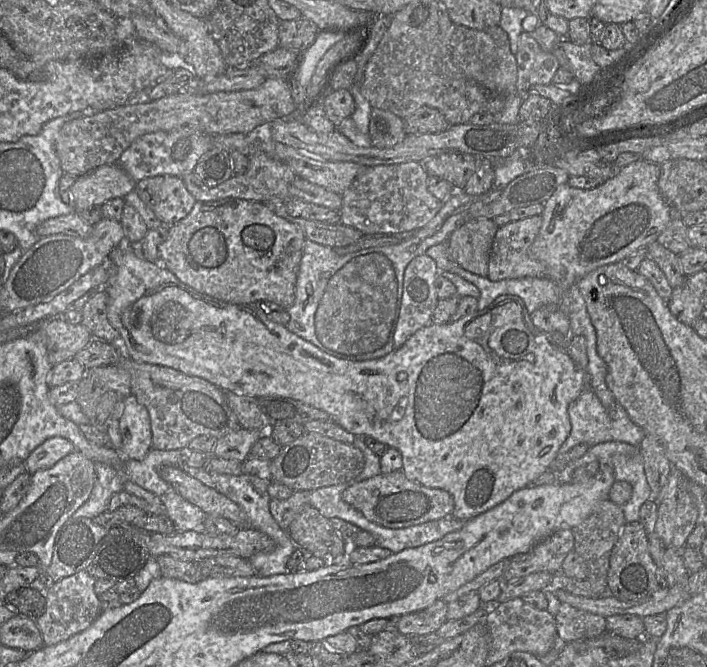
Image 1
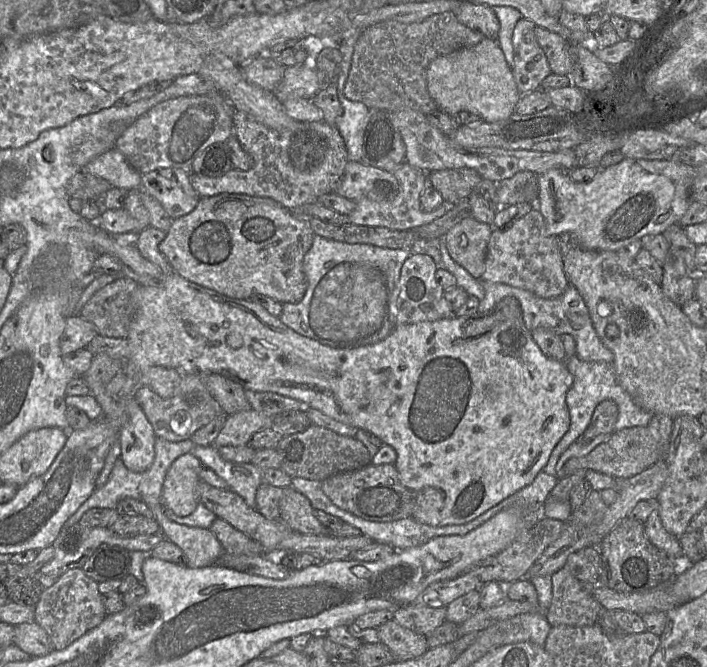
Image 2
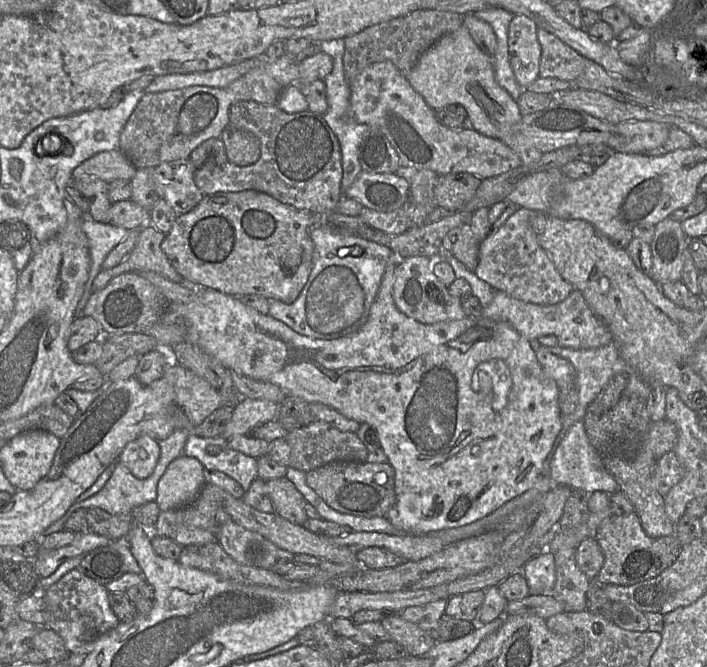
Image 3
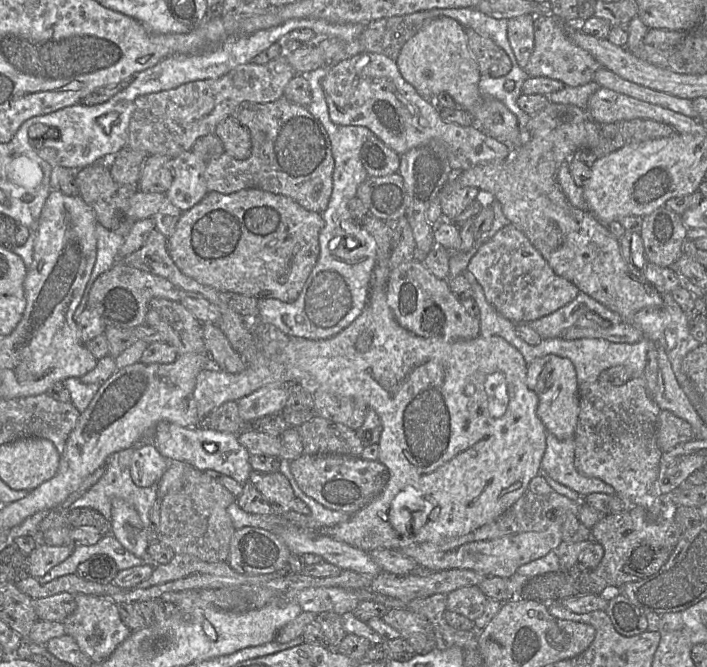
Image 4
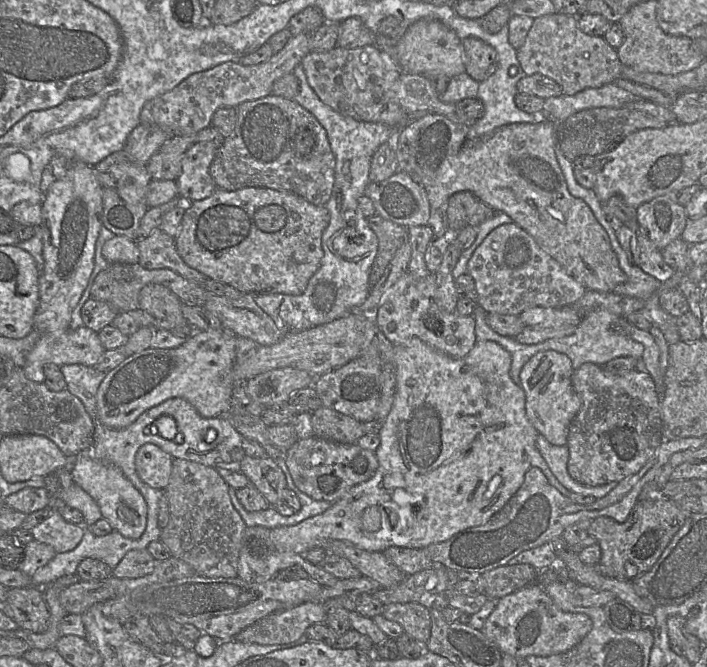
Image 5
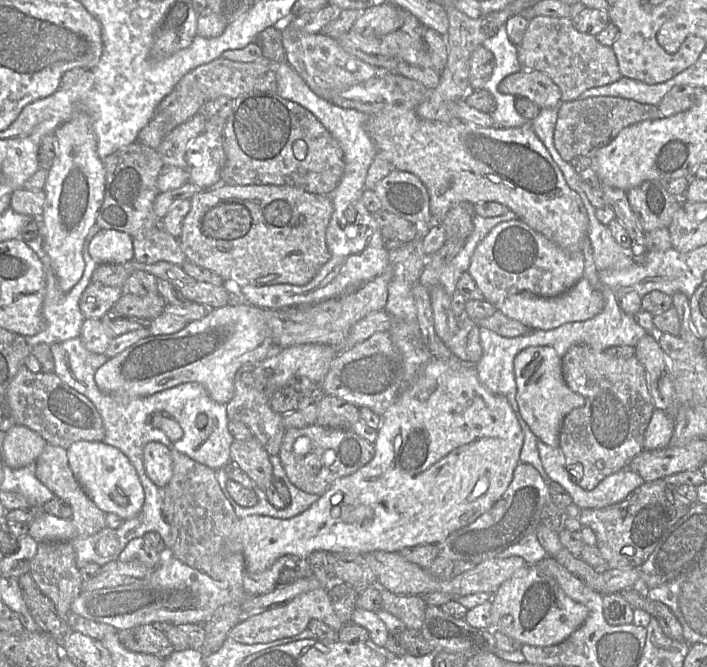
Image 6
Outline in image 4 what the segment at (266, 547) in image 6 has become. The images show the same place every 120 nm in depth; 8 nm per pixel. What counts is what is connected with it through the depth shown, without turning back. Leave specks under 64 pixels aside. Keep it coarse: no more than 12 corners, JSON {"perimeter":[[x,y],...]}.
{"perimeter":[[378,260],[327,339],[253,328],[294,383],[373,409],[385,489],[319,528],[368,553],[504,513],[548,433],[499,336],[398,324]]}

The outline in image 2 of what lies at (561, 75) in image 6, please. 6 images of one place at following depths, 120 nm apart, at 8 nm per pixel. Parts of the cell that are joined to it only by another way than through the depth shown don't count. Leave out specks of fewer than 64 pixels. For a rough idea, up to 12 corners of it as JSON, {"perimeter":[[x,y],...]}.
{"perimeter":[[536,26],[551,72],[570,75],[572,43]]}

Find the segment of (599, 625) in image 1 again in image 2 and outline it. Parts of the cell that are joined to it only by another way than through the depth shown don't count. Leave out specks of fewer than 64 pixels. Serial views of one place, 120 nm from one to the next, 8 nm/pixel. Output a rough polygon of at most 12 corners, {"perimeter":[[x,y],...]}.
{"perimeter":[[565,567],[552,574],[552,627],[597,624],[602,605]]}

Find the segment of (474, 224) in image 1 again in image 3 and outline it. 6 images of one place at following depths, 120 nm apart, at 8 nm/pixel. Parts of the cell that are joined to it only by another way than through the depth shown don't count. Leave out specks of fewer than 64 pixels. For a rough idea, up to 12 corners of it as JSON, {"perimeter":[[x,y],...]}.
{"perimeter":[[469,223],[451,229],[441,246],[469,271],[479,262],[480,242]]}

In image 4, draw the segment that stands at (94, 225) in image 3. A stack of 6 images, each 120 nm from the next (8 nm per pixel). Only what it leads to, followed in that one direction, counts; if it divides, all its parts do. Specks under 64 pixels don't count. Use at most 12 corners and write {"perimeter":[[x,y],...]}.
{"perimeter":[[96,225],[96,261],[80,304],[81,314],[97,277],[119,260],[125,236]]}

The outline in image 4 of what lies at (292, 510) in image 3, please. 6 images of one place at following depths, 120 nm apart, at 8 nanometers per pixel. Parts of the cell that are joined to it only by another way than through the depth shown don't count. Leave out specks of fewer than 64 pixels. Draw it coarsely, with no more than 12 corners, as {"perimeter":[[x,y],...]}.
{"perimeter":[[252,471],[249,482],[273,514],[291,510],[295,495],[280,471]]}

